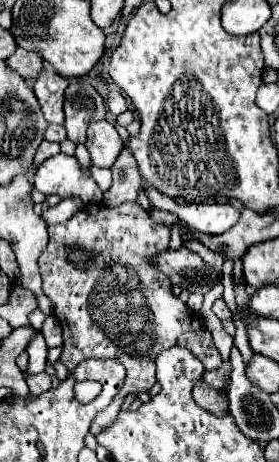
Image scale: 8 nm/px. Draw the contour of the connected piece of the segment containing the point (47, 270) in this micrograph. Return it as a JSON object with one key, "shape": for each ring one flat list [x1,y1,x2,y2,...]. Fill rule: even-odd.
{"shape":[[91,203,69,221,49,227,49,243,39,257,39,269,43,293,53,301,53,315,63,329,63,353,59,361,69,373,73,373,81,361,91,357,113,357,127,369,123,389,111,401,107,411,99,413,93,421,91,435,99,435,117,419,127,393,149,391,157,383,155,357,165,347,187,347,207,371,221,365,221,355,211,333,199,323,195,313,171,293,169,279,151,265,155,255,167,251,169,237,171,227,155,223,151,213,137,203,121,203,117,207],[73,251,83,251,89,257,87,263,71,263,67,257]]}

